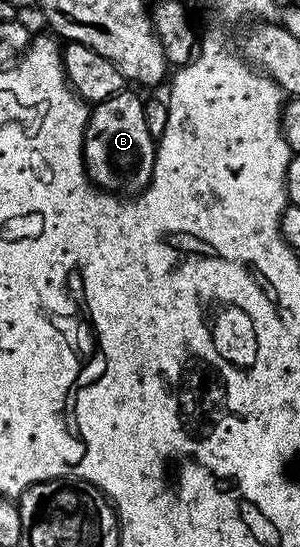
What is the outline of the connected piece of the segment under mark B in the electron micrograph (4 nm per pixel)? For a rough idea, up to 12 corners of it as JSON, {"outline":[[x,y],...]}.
{"outline":[[143,97],[93,105],[86,177],[111,194],[150,184],[156,140]]}

